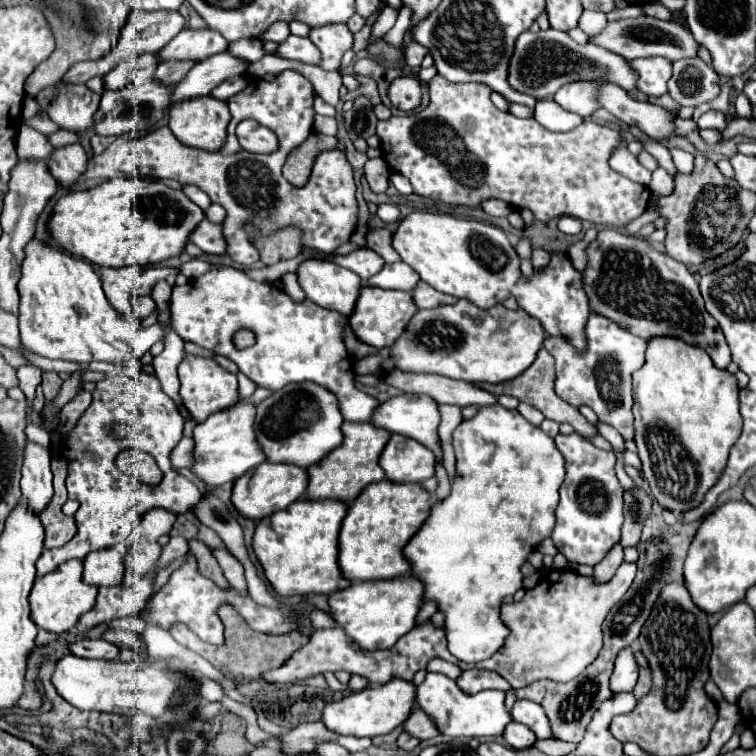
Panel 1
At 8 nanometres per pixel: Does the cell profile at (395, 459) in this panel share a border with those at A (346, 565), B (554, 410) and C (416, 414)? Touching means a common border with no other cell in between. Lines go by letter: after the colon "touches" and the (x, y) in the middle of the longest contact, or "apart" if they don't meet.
A: touches (401, 483)
B: apart
C: touches (417, 441)

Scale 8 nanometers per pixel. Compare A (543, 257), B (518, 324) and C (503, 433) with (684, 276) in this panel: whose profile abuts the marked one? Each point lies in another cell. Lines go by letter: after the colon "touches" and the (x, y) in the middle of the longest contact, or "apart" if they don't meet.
A: apart
B: apart
C: apart

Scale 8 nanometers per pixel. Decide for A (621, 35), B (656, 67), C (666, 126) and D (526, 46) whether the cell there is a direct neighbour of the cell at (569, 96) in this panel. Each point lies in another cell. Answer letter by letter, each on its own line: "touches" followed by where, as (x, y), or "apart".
A: apart
B: apart
C: touches (596, 98)
D: touches (560, 87)

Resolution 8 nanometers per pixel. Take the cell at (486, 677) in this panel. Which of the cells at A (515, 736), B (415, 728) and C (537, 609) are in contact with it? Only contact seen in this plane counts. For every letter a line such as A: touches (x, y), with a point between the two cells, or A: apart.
A: apart
B: apart
C: touches (496, 672)

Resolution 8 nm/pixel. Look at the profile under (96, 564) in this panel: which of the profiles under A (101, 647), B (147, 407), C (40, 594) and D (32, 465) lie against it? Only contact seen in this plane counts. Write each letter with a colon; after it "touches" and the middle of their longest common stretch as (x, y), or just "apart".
A: apart
B: touches (98, 550)
C: touches (82, 576)
D: apart

